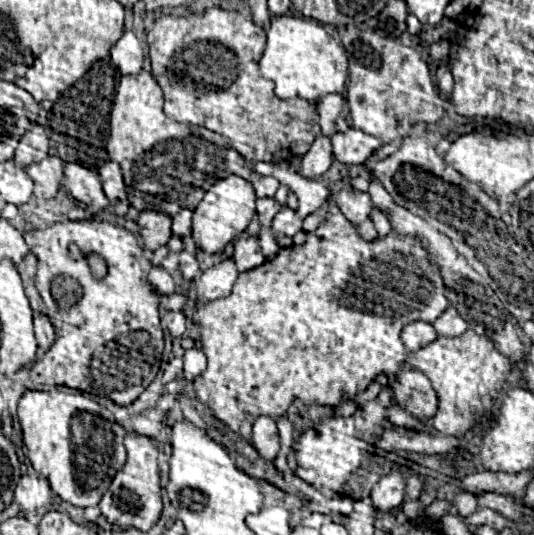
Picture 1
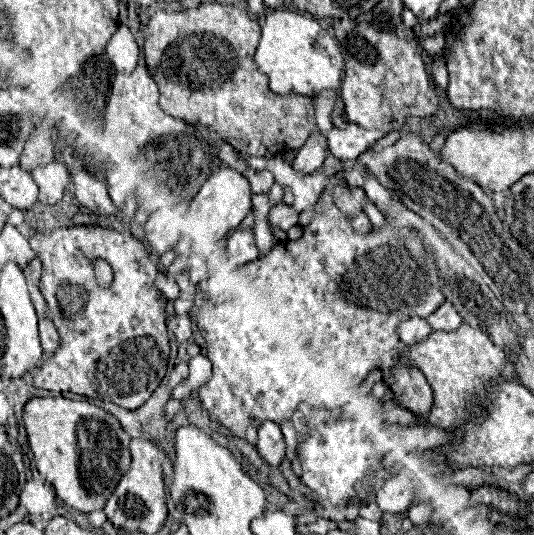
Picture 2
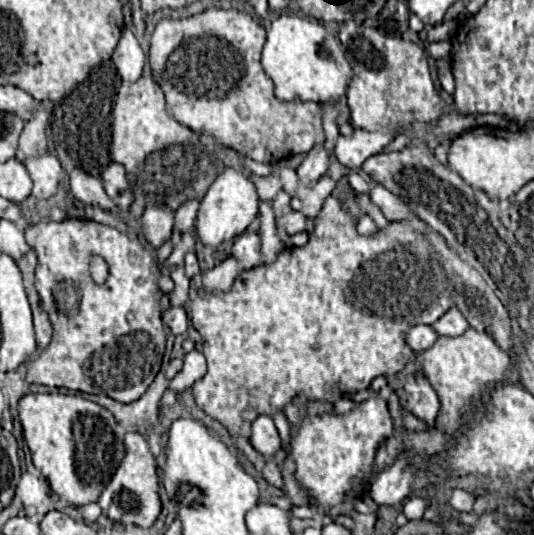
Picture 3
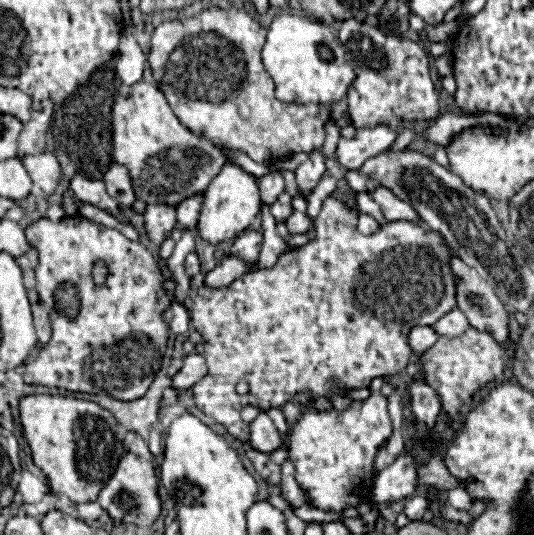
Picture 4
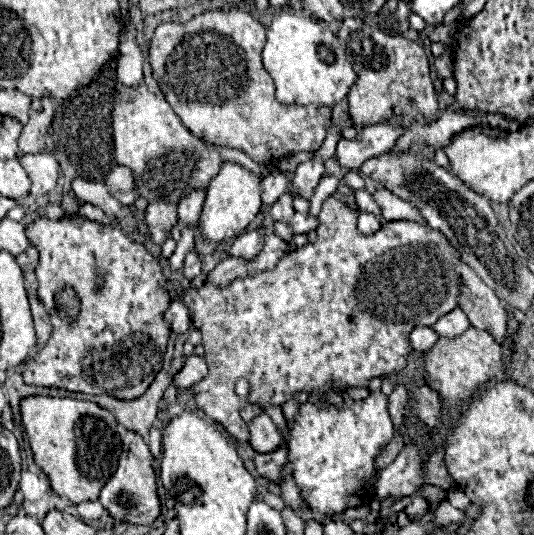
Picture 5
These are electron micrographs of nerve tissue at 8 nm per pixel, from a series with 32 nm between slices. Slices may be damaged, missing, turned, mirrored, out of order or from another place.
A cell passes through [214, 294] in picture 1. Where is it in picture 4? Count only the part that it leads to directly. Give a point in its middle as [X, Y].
[231, 269]

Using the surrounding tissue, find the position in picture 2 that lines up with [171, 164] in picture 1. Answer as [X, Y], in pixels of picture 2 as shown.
[165, 159]

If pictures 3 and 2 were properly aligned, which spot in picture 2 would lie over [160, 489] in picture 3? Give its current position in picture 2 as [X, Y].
[165, 495]

